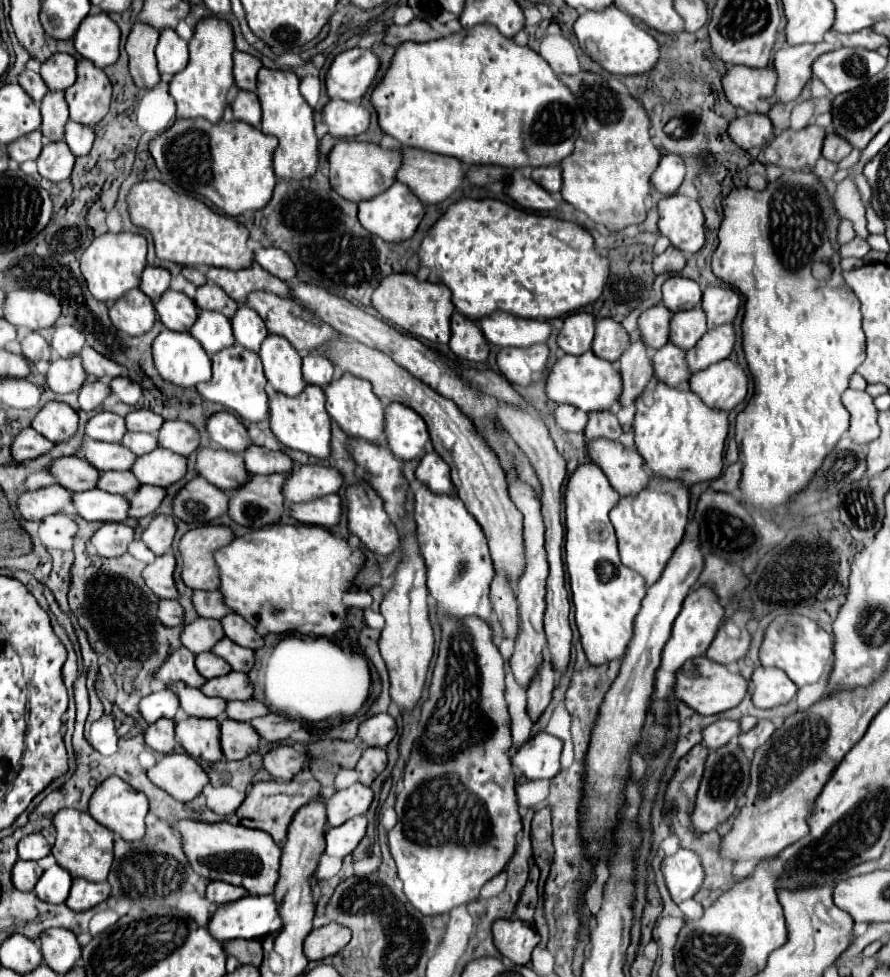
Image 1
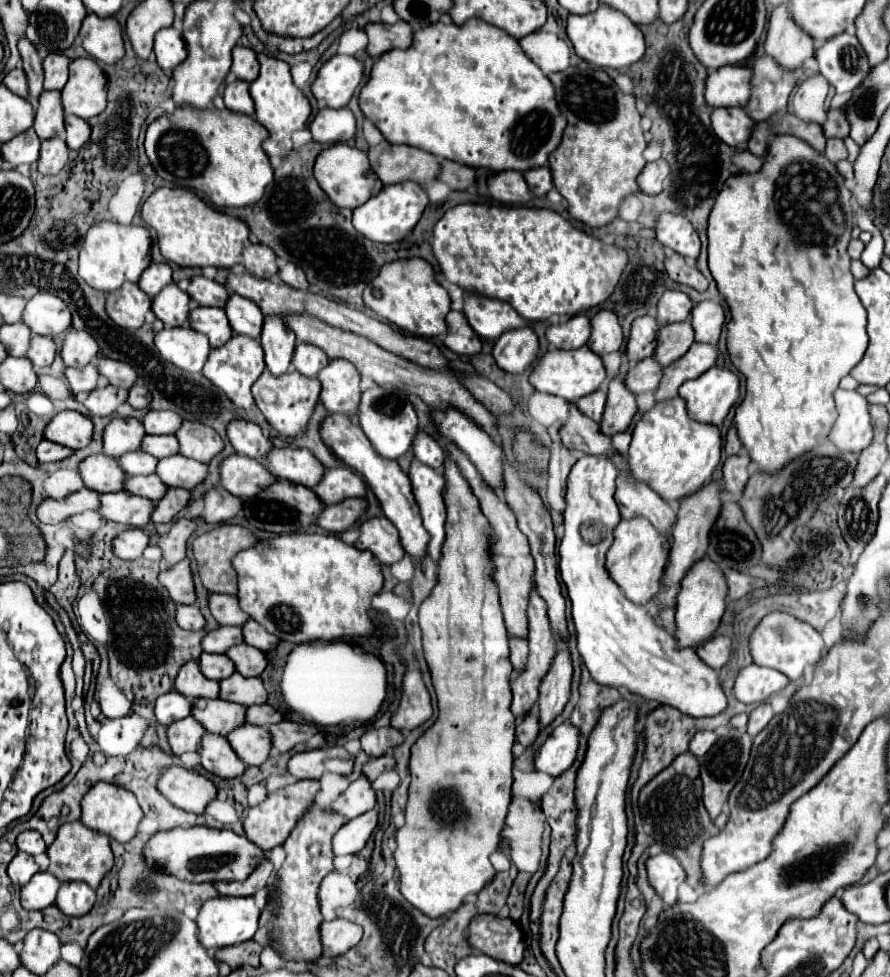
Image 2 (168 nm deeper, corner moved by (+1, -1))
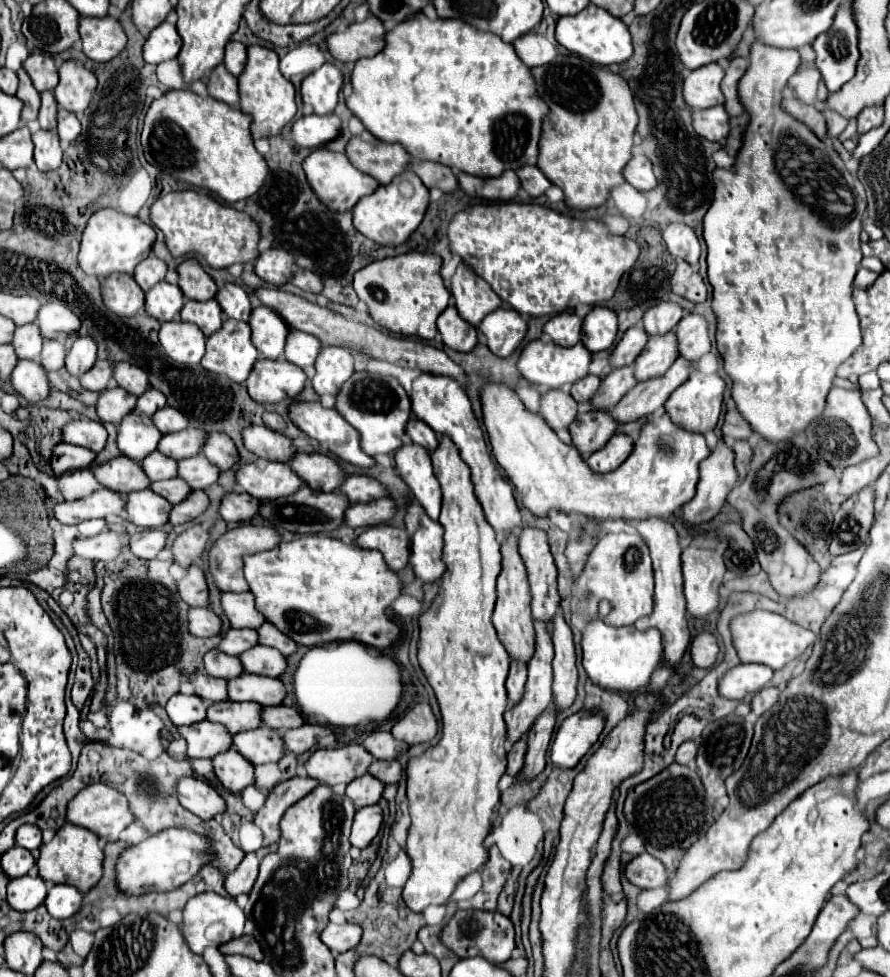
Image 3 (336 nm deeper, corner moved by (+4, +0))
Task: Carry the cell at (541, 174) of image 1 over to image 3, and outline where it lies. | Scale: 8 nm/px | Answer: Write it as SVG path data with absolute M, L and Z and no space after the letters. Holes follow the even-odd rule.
M536 165L520 167L516 173L518 173L518 177L520 177L522 189L524 189L530 197L540 197L540 195L550 187L550 181L546 179L546 175L544 175Z

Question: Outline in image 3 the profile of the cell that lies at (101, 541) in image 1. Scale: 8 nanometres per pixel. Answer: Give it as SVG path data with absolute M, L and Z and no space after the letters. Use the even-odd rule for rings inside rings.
M144 529L130 539L130 549L136 557L142 559L156 559L156 555L164 549L168 533L160 529Z

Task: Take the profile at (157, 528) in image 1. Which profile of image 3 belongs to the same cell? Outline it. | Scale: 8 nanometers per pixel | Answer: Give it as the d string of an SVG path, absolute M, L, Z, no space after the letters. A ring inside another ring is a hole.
M192 525L190 529L186 529L182 535L178 535L178 539L172 545L176 563L188 569L198 557L202 557L202 553L206 551L208 539L210 539L210 533L206 527L202 529L200 525Z

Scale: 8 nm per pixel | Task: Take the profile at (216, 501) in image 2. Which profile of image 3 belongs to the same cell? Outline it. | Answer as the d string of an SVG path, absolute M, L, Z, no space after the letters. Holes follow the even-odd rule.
M234 491L222 499L220 515L226 521L248 521L258 513L258 507L260 507L260 499L242 491Z

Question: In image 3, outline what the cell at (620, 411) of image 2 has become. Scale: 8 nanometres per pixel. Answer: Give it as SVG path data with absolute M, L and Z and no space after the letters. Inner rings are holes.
M580 407L576 419L570 423L568 431L572 437L572 445L582 455L592 455L594 451L602 449L608 439L614 435L618 423L606 411L592 411L588 407Z

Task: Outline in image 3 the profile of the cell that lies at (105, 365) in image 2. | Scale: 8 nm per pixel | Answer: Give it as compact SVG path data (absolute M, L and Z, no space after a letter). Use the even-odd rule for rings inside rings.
M114 363L114 379L122 389L140 397L148 389L148 375L132 363Z

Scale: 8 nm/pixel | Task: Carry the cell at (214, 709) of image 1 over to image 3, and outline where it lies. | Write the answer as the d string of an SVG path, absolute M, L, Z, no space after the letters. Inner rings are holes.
M222 701L208 707L208 721L222 723L232 735L248 729L258 729L262 725L262 705L260 703L234 703Z

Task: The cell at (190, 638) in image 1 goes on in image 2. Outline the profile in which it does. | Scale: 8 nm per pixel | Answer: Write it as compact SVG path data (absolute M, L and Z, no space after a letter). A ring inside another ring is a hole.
M219 626L203 636L201 648L203 648L203 652L223 654L223 652L227 652L227 648L231 648L239 642L243 642L239 626Z

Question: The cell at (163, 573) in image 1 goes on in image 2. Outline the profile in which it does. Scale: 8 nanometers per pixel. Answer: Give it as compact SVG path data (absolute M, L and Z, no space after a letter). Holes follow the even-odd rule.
M181 560L165 572L159 572L159 582L169 592L175 604L195 604L195 588L191 578L189 560Z

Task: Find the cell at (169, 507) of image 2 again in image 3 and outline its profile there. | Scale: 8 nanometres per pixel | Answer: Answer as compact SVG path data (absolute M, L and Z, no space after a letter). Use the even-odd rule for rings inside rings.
M192 491L192 495L188 495L188 499L184 499L184 503L174 505L172 515L170 515L170 523L172 525L182 525L188 521L198 519L210 505L210 499L204 491Z

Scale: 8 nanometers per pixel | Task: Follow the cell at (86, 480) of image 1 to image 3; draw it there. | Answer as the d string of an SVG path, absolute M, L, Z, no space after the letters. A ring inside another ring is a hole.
M116 457L108 463L102 465L94 465L92 473L96 475L96 479L118 493L132 493L132 491L142 491L150 487L150 479L146 477L146 473L142 471L142 467L132 461L130 457Z

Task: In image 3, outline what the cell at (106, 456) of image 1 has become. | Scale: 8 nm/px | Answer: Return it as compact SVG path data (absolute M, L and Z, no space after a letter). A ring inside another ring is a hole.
M154 451L146 459L142 459L140 465L144 467L144 473L152 481L162 481L162 479L174 479L174 477L178 477L178 461L166 457L160 451Z

